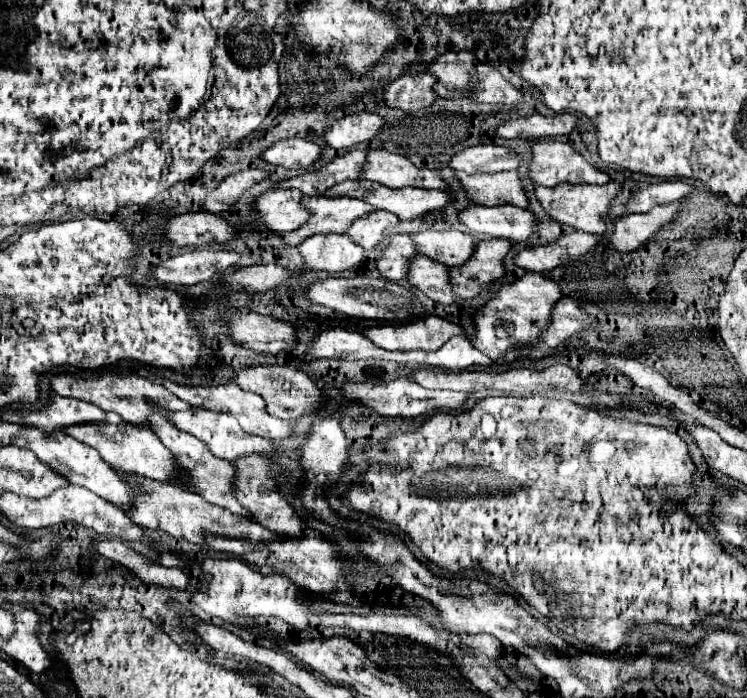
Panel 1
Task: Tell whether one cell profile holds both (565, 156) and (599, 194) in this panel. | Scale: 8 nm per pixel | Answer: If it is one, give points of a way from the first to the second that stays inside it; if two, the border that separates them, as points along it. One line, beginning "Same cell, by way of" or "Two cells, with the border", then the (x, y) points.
Two cells, with the border (536, 185), (557, 186), (559, 183), (564, 182), (579, 182), (602, 185), (607, 184), (610, 180)

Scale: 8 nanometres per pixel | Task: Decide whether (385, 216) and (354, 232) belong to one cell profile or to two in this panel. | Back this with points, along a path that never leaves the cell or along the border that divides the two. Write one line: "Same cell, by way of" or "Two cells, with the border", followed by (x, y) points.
Same cell, by way of (378, 226)

